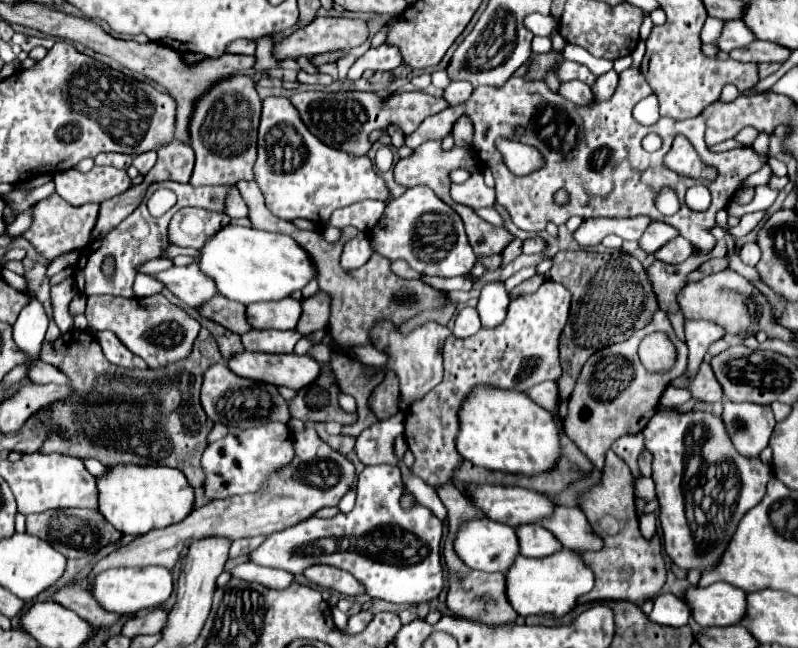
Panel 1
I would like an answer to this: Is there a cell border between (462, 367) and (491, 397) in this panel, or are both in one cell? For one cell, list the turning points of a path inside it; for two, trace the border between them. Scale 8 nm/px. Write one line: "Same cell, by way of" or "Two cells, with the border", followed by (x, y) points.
Two cells, with the border (456, 439), (459, 433), (459, 408), (475, 386), (492, 385), (492, 387), (525, 393)

